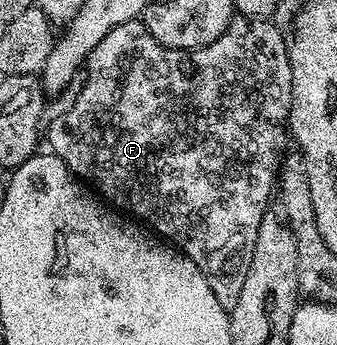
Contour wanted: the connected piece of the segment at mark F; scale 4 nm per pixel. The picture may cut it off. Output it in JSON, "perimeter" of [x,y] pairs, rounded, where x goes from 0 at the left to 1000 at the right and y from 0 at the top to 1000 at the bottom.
{"perimeter":[[[697,46],[665,101],[641,113],[641,125],[591,142],[501,142],[451,113],[439,78],[418,55],[356,67],[356,78],[320,90],[320,101],[309,101],[309,113],[285,125],[264,177],[249,191],[255,238],[246,241],[243,261],[223,275],[208,319],[148,362],[145,441],[190,461],[196,481],[246,528],[276,539],[341,609],[371,612],[389,632],[430,646],[466,684],[525,716],[558,751],[570,751],[570,762],[582,762],[582,774],[593,774],[593,786],[617,809],[617,832],[629,832],[629,855],[641,855],[653,890],[674,901],[700,890],[700,867],[712,867],[712,841],[724,832],[724,809],[748,762],[748,716],[760,716],[766,661],[777,629],[795,612],[798,594],[789,591],[801,583],[801,557],[810,548],[816,557],[819,548],[819,516],[843,464],[837,429],[846,426],[849,409],[855,420],[866,194],[855,119],[846,104],[837,110],[834,93],[840,96],[840,87],[810,58],[774,61]]]}

